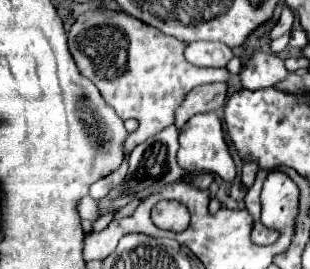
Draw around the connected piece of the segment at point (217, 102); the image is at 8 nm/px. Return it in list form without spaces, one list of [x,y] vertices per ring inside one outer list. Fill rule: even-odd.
[[[205,84],[193,88],[175,110],[175,126],[181,128],[191,116],[201,112],[215,112],[227,100],[227,84]]]

